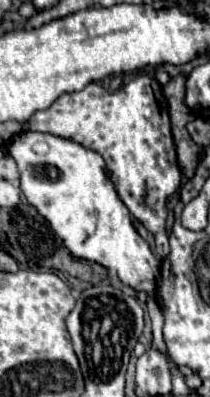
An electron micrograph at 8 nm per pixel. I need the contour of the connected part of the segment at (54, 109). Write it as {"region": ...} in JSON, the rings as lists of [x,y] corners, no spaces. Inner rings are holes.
{"region":[[[140,74],[124,84],[124,90],[108,90],[98,82],[90,82],[84,90],[62,94],[48,110],[36,112],[28,120],[28,128],[68,138],[88,150],[98,152],[106,162],[118,198],[128,206],[136,220],[154,232],[156,258],[164,260],[170,254],[166,234],[166,202],[180,188],[182,172],[170,132],[168,104],[162,94],[162,86],[158,86],[154,78]],[[148,200],[154,200],[154,206],[150,206]]]}

